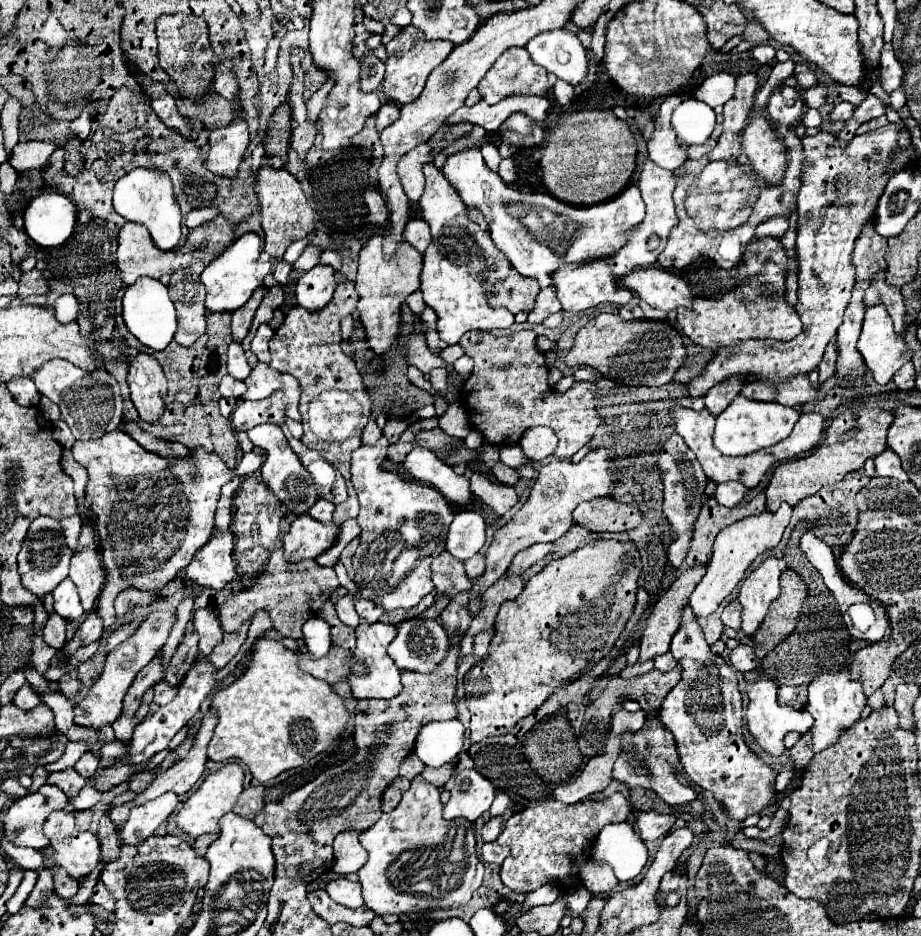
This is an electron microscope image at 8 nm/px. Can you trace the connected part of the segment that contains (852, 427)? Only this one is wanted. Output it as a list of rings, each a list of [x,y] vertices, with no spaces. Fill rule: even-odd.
[[[862,409],[862,411],[848,411],[844,415],[838,415],[826,427],[818,447],[814,447],[804,457],[778,463],[778,467],[772,473],[774,477],[770,479],[770,485],[766,489],[768,509],[778,511],[782,501],[796,505],[800,499],[818,493],[824,485],[844,479],[844,475],[850,471],[858,471],[866,459],[876,457],[886,449],[886,431],[890,423],[892,423],[892,413],[884,409]]]

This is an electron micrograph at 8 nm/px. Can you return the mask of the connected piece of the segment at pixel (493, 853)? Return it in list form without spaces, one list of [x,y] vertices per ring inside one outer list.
[[[492,841],[492,843],[484,843],[482,845],[482,849],[480,849],[480,857],[482,857],[482,861],[486,861],[486,863],[494,863],[494,865],[500,865],[506,857],[508,857],[508,847],[502,847],[502,845],[498,845],[496,841]]]

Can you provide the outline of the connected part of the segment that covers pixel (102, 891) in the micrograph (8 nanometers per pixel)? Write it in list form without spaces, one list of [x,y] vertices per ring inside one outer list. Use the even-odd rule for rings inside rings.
[[[99,881],[97,885],[94,887],[90,901],[92,903],[101,905],[109,912],[114,912],[116,901],[114,901],[114,898],[110,895],[106,887],[104,885],[99,885],[99,884],[103,884],[103,883]]]

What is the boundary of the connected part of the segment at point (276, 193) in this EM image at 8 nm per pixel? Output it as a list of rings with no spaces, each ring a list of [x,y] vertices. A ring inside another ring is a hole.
[[[270,165],[260,167],[254,173],[252,187],[260,201],[260,215],[262,215],[262,229],[264,229],[264,251],[272,259],[280,259],[292,241],[304,239],[314,231],[314,211],[308,207],[306,197],[300,189],[300,183],[286,169],[274,169]]]

